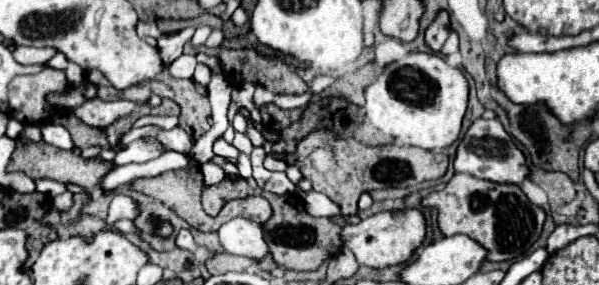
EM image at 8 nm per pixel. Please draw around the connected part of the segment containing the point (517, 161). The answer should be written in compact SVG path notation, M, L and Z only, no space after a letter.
M494 118L494 120L474 120L466 134L462 136L458 148L456 148L456 158L454 158L454 170L464 172L476 178L484 178L490 182L508 182L508 184L520 184L528 176L528 168L524 162L524 154L518 150L514 138L504 130L504 126Z

